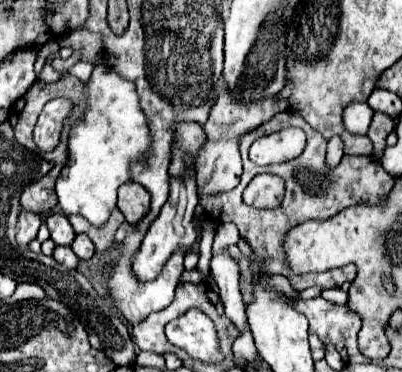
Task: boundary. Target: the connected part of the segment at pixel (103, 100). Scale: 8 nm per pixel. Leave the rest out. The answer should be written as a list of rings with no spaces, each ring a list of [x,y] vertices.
[[[96,66],[90,80],[84,84],[84,100],[86,100],[86,114],[82,120],[76,120],[68,134],[68,160],[62,168],[58,180],[56,180],[56,194],[58,204],[66,216],[80,214],[96,228],[102,228],[112,210],[116,210],[116,192],[122,184],[130,182],[130,164],[138,162],[150,148],[150,126],[146,120],[146,114],[138,106],[138,92],[134,88],[134,82],[122,80],[114,72],[114,68],[108,66]]]

